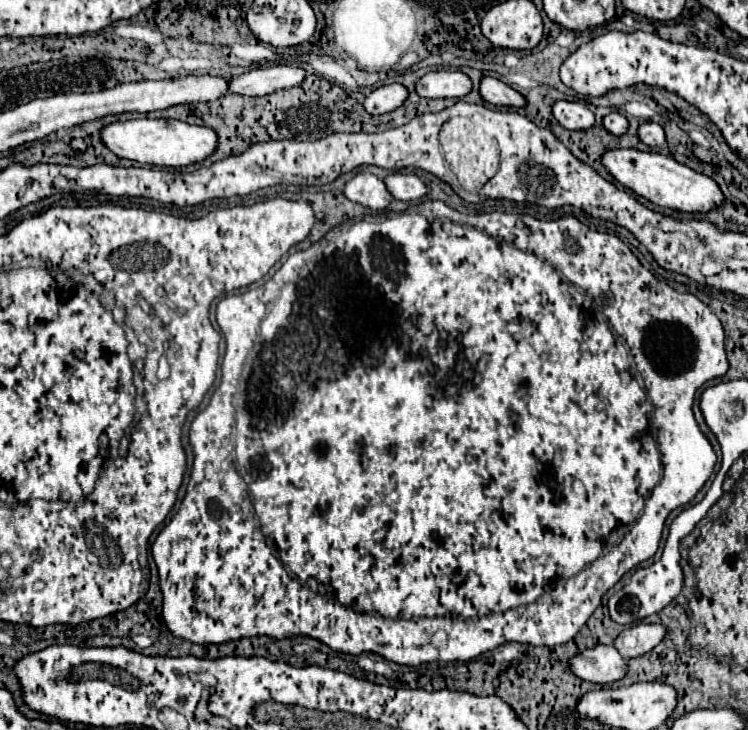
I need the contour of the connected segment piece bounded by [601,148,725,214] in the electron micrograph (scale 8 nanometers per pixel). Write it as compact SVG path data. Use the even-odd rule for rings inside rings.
M619 148L619 150L607 150L607 154L603 154L601 158L601 164L625 188L633 190L637 196L661 208L673 208L689 214L707 214L711 210L721 208L725 202L725 196L713 178L695 172L685 164L679 164L675 158L667 154L641 152L635 148Z

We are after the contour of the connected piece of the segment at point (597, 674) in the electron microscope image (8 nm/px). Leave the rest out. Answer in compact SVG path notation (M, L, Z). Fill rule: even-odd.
M595 646L569 658L567 668L581 680L609 684L625 674L627 660L613 646Z

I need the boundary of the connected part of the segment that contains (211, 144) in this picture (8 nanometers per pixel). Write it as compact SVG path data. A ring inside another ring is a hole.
M151 118L113 122L101 130L101 138L107 144L107 148L119 158L171 168L183 168L189 164L203 162L215 152L215 142L219 140L215 138L215 130L207 126L191 126L181 120L151 120Z

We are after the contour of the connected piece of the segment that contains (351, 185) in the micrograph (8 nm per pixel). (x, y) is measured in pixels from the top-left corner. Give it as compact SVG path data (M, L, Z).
M361 172L353 180L349 180L345 186L345 196L353 202L369 206L371 210L383 210L393 200L385 182L369 172Z

